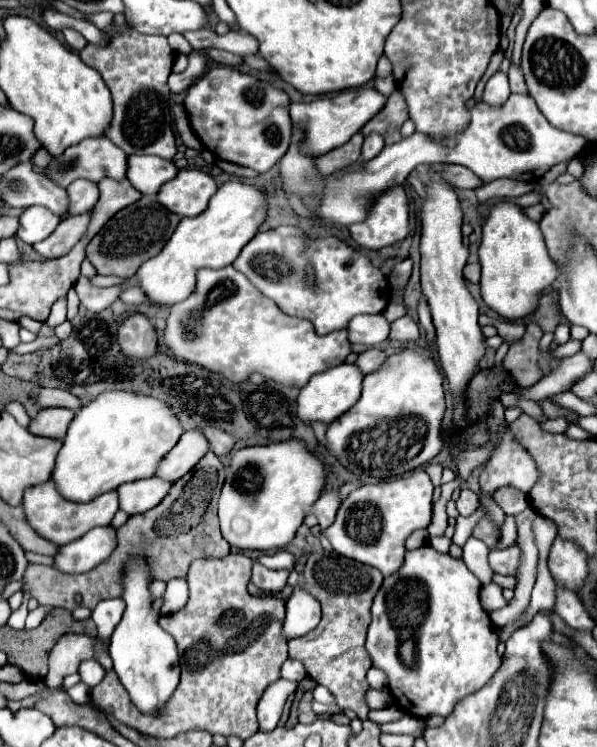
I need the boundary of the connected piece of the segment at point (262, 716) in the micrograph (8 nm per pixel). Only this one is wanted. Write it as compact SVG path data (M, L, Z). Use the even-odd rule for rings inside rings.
M279 678L275 684L271 684L271 688L267 688L267 692L263 694L263 698L259 700L259 706L257 706L261 730L273 730L277 726L277 722L283 714L285 700L295 690L297 690L297 682L285 680L285 678Z

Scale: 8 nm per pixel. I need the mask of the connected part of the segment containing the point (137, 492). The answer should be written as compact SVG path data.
M147 478L147 480L135 480L121 484L117 488L119 494L119 510L123 510L129 516L143 514L157 506L163 496L169 492L171 482L163 482L159 478Z

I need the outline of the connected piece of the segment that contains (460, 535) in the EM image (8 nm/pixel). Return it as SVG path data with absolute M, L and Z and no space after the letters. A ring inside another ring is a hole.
M479 508L475 514L471 514L471 516L459 516L457 518L457 526L455 526L455 534L453 534L453 538L451 538L451 542L455 544L455 546L463 546L465 542L467 542L467 538L471 536L471 530L473 530L473 526L479 522L479 518L483 518L485 514L483 514L483 510Z

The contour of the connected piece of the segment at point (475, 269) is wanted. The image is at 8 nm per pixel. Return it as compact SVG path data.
M469 262L465 268L463 268L463 278L465 280L469 280L469 282L473 282L473 284L479 284L479 280L481 280L481 266L479 266L479 262Z

